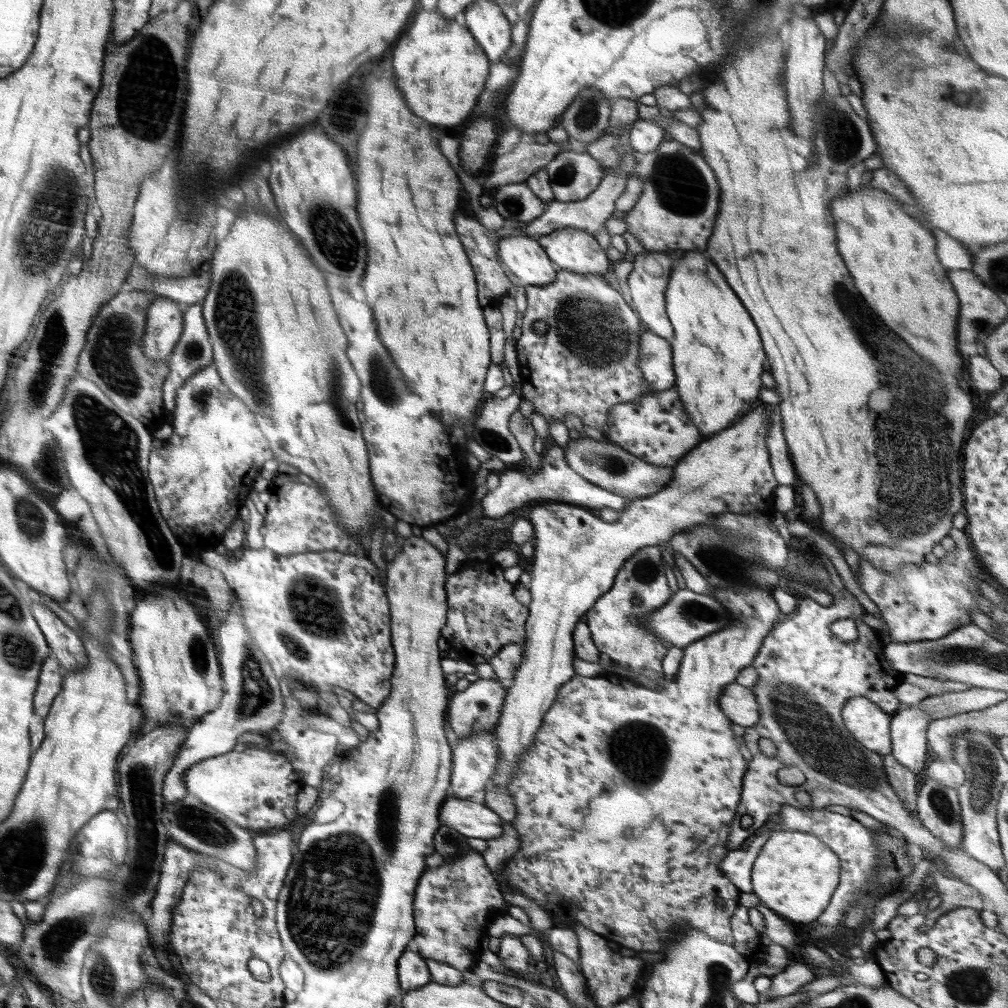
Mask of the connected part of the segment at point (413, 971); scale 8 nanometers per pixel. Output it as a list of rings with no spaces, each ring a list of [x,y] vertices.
[[[406,948],[398,959],[397,973],[399,976],[399,986],[406,990],[416,990],[424,984],[428,984],[431,976],[426,962],[422,956],[414,954],[410,948]]]

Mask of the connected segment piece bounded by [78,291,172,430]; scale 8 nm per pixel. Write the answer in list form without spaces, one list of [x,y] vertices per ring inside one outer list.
[[[130,291],[128,294],[118,294],[110,299],[93,320],[89,329],[88,343],[78,360],[78,372],[82,378],[93,382],[116,407],[143,422],[149,429],[156,430],[164,423],[170,423],[171,416],[164,413],[163,382],[170,371],[169,360],[150,361],[145,353],[145,332],[150,297],[144,291]]]

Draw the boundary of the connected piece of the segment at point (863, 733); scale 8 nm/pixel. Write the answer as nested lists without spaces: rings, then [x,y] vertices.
[[[865,696],[845,702],[841,717],[855,739],[872,752],[888,755],[891,752],[891,715]]]

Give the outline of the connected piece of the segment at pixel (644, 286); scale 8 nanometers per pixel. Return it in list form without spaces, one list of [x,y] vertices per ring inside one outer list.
[[[669,250],[665,252],[650,251],[640,253],[632,258],[633,268],[631,274],[628,275],[630,288],[630,296],[632,296],[632,302],[636,306],[636,312],[640,317],[640,320],[644,324],[644,328],[669,341],[674,336],[673,326],[670,319],[666,314],[665,309],[665,292],[668,286],[668,281],[671,275],[674,253]]]

